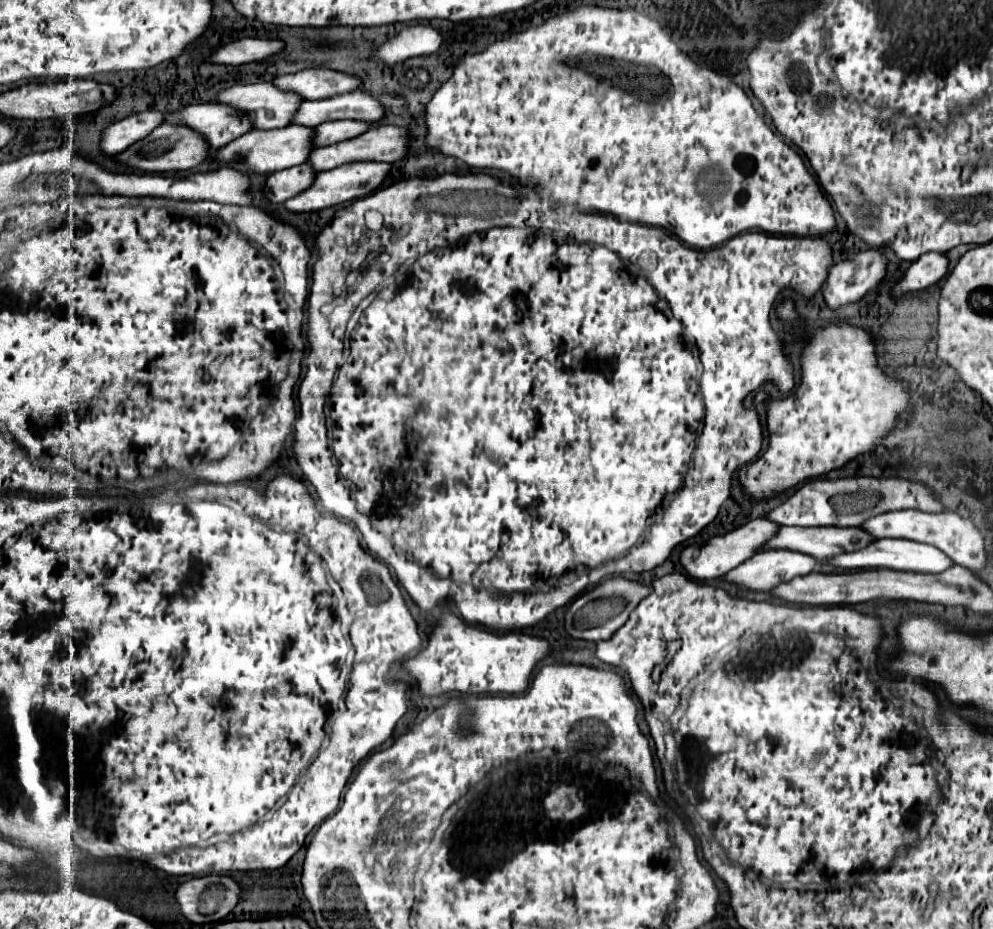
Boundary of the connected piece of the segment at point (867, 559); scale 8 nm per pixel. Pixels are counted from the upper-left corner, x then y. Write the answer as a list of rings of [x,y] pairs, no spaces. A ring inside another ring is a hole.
[[[875,540],[871,544],[867,544],[861,550],[855,552],[843,552],[839,556],[821,560],[821,566],[829,564],[829,566],[837,566],[837,568],[845,568],[845,570],[853,570],[853,568],[889,568],[889,570],[909,570],[909,572],[941,572],[949,566],[953,566],[953,562],[939,550],[933,548],[929,544],[921,544],[921,542],[911,542],[911,540]]]

